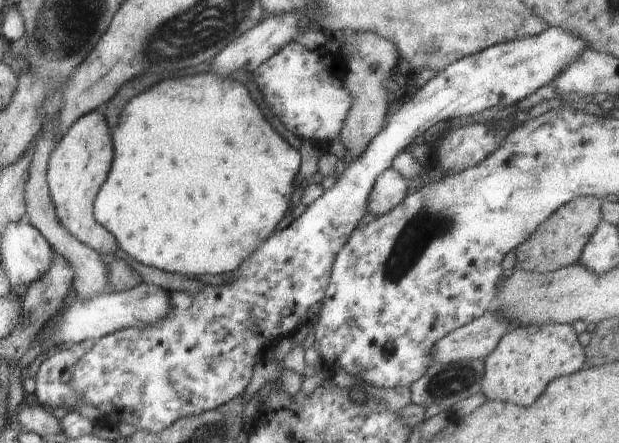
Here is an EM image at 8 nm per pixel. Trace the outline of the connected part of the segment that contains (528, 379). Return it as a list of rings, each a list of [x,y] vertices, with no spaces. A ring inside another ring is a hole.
[[[572,324],[531,325],[516,327],[511,333],[503,335],[495,351],[484,359],[482,392],[487,400],[509,401],[529,407],[549,385],[551,379],[561,375],[571,375],[585,367],[586,351],[581,346],[578,333]]]

